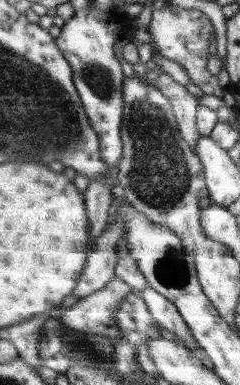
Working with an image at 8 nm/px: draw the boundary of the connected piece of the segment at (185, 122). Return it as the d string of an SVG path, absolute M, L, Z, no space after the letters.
M158 67L159 75L155 87L157 87L171 102L173 114L178 124L181 137L189 144L194 152L195 143L199 139L196 127L196 110L199 105L197 97L191 95L185 86L177 83L171 76L167 75L161 67Z

